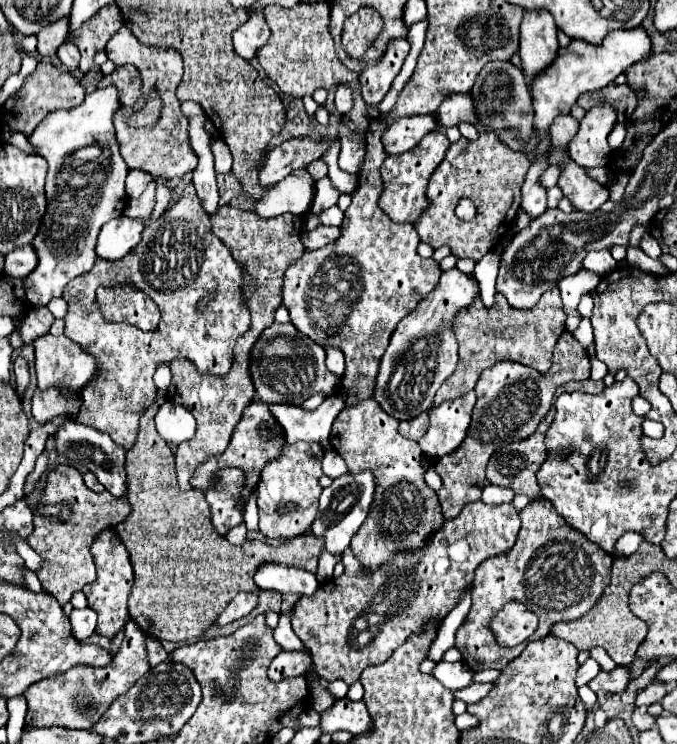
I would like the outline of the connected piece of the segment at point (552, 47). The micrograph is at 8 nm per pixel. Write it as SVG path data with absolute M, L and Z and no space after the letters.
M527 11L521 23L519 57L529 83L553 63L557 49L557 25L549 11Z

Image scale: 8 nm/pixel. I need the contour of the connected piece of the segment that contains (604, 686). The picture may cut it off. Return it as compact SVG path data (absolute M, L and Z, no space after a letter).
M617 667L613 671L601 671L591 683L589 683L589 689L593 693L599 693L599 691L605 691L605 693L621 693L625 691L629 683L629 667Z

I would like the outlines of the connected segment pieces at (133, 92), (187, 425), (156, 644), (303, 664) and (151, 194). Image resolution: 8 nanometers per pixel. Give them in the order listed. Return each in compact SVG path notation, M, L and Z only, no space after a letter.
M133 65L118 67L113 73L102 77L97 87L102 89L108 85L118 89L119 101L125 107L133 107L135 101L141 97L141 78Z
M165 401L157 415L155 415L155 423L157 423L157 431L159 435L169 441L169 443L181 443L193 437L195 431L195 419L193 415L189 415L189 411L173 401Z
M147 637L147 655L149 655L151 667L155 667L157 663L161 663L161 661L167 659L167 653L165 653L165 649L161 647L161 641L149 639L149 637Z
M281 651L269 665L269 679L279 683L283 679L301 677L311 667L311 655L309 653L297 653L297 651Z
M156 179L147 186L147 191L139 199L129 199L123 215L131 219L149 219L155 207Z

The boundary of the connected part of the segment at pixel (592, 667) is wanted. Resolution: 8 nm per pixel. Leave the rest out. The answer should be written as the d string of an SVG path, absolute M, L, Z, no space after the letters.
M589 657L589 659L579 667L579 671L577 671L576 685L579 685L579 687L581 687L581 685L587 685L599 671L601 671L599 663Z

